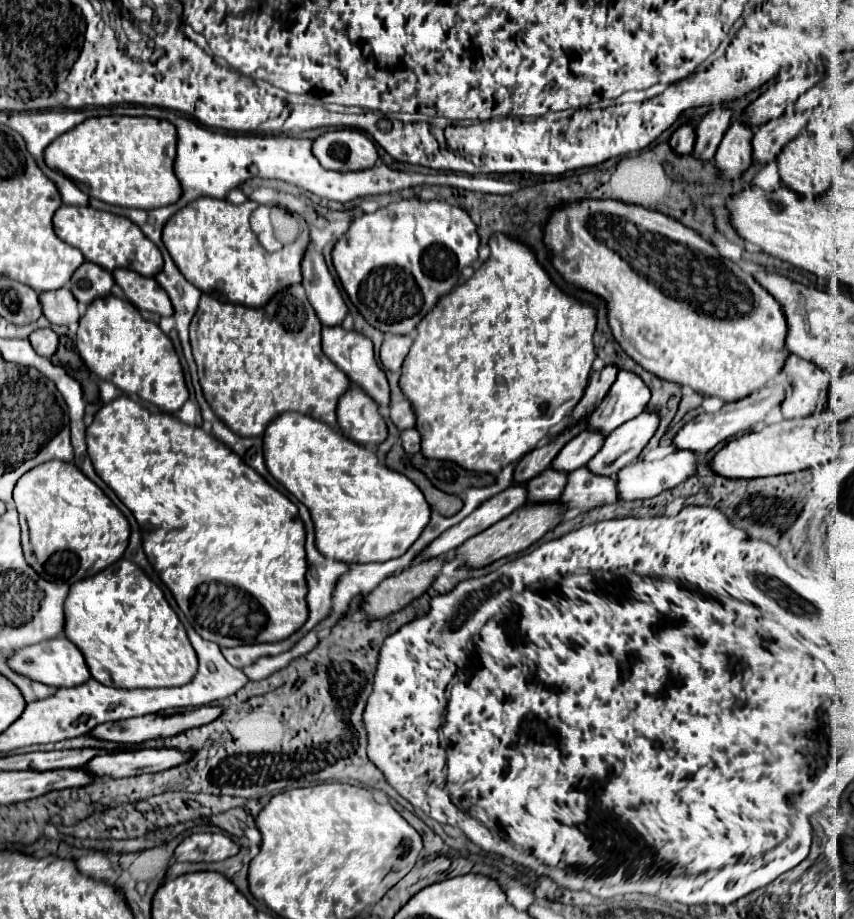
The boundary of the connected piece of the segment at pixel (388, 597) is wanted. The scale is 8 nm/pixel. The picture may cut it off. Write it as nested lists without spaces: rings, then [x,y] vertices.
[[[448,556],[428,558],[428,560],[422,560],[418,564],[404,568],[396,576],[382,580],[366,596],[364,610],[368,614],[368,620],[398,612],[400,608],[410,604],[414,598],[422,596],[430,588],[430,584],[434,582],[436,574],[440,574],[444,564],[448,564],[448,562],[450,562]]]

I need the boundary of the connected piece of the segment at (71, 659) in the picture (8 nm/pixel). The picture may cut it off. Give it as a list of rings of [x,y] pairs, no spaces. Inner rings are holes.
[[[58,636],[58,638],[46,640],[46,642],[16,650],[16,652],[12,652],[12,658],[10,658],[8,664],[16,672],[20,672],[20,674],[24,674],[24,676],[28,676],[32,680],[44,682],[48,686],[58,686],[58,688],[78,686],[78,684],[90,680],[90,670],[86,666],[86,660],[84,660],[82,652],[66,636]]]

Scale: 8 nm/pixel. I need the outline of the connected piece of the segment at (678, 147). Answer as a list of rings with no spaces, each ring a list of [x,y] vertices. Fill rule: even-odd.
[[[682,126],[672,134],[668,144],[672,144],[672,150],[676,150],[676,154],[690,154],[694,148],[694,138],[696,134],[692,126]]]

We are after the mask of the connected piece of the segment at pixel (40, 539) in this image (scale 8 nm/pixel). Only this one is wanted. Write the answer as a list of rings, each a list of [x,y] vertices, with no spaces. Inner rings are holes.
[[[50,460],[46,464],[40,464],[26,472],[14,488],[14,502],[18,508],[20,518],[26,520],[28,524],[28,534],[30,534],[30,548],[36,560],[30,560],[30,566],[46,580],[50,582],[60,582],[60,584],[74,584],[86,576],[94,576],[96,572],[108,568],[116,560],[122,558],[126,546],[128,546],[128,536],[130,536],[130,526],[124,514],[112,504],[112,500],[72,462],[62,462],[62,460]]]

